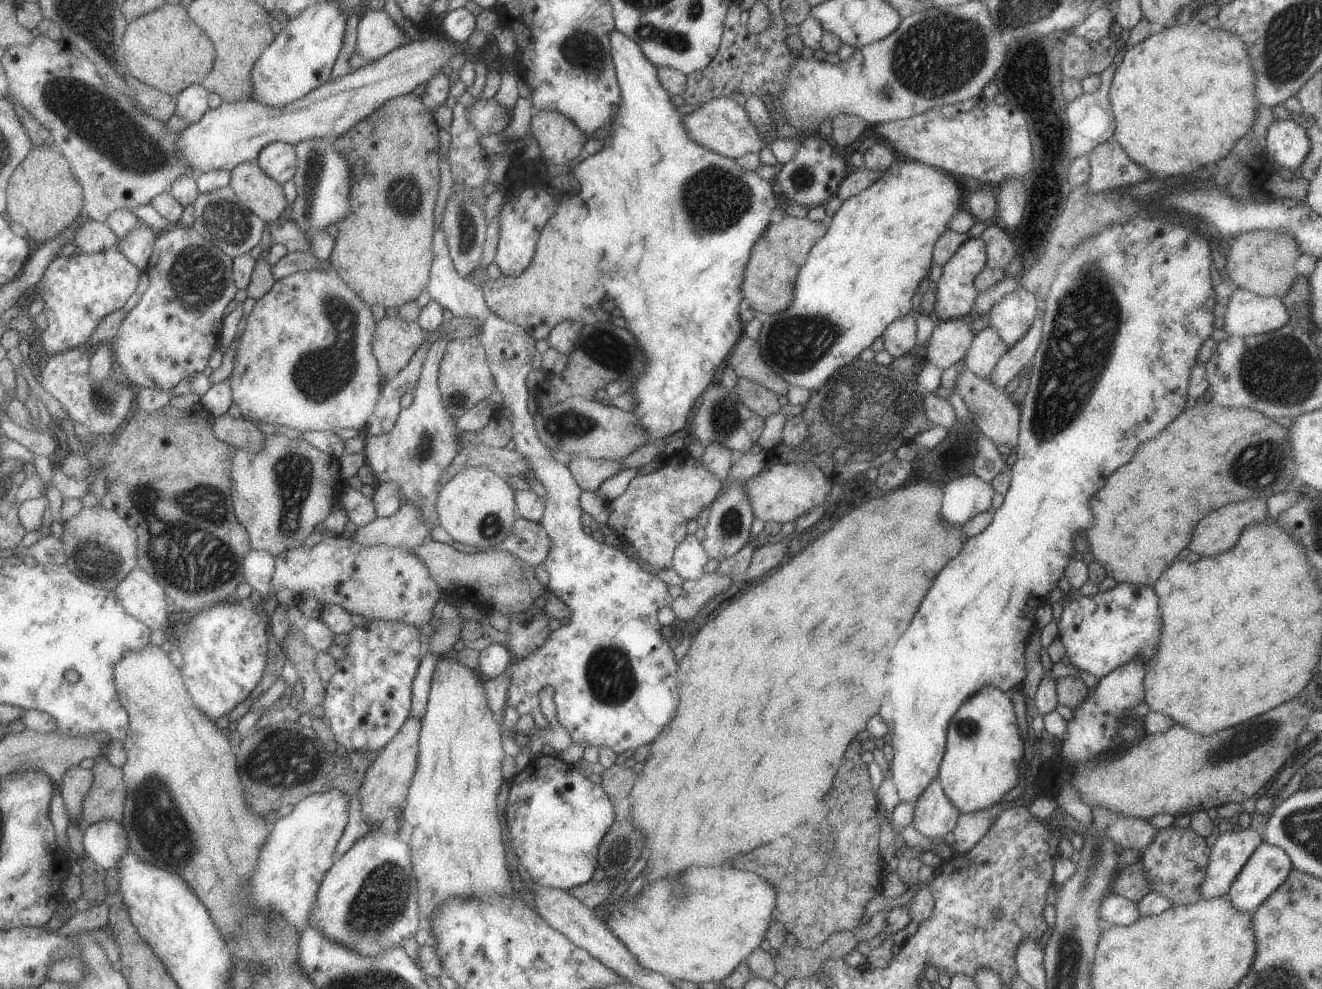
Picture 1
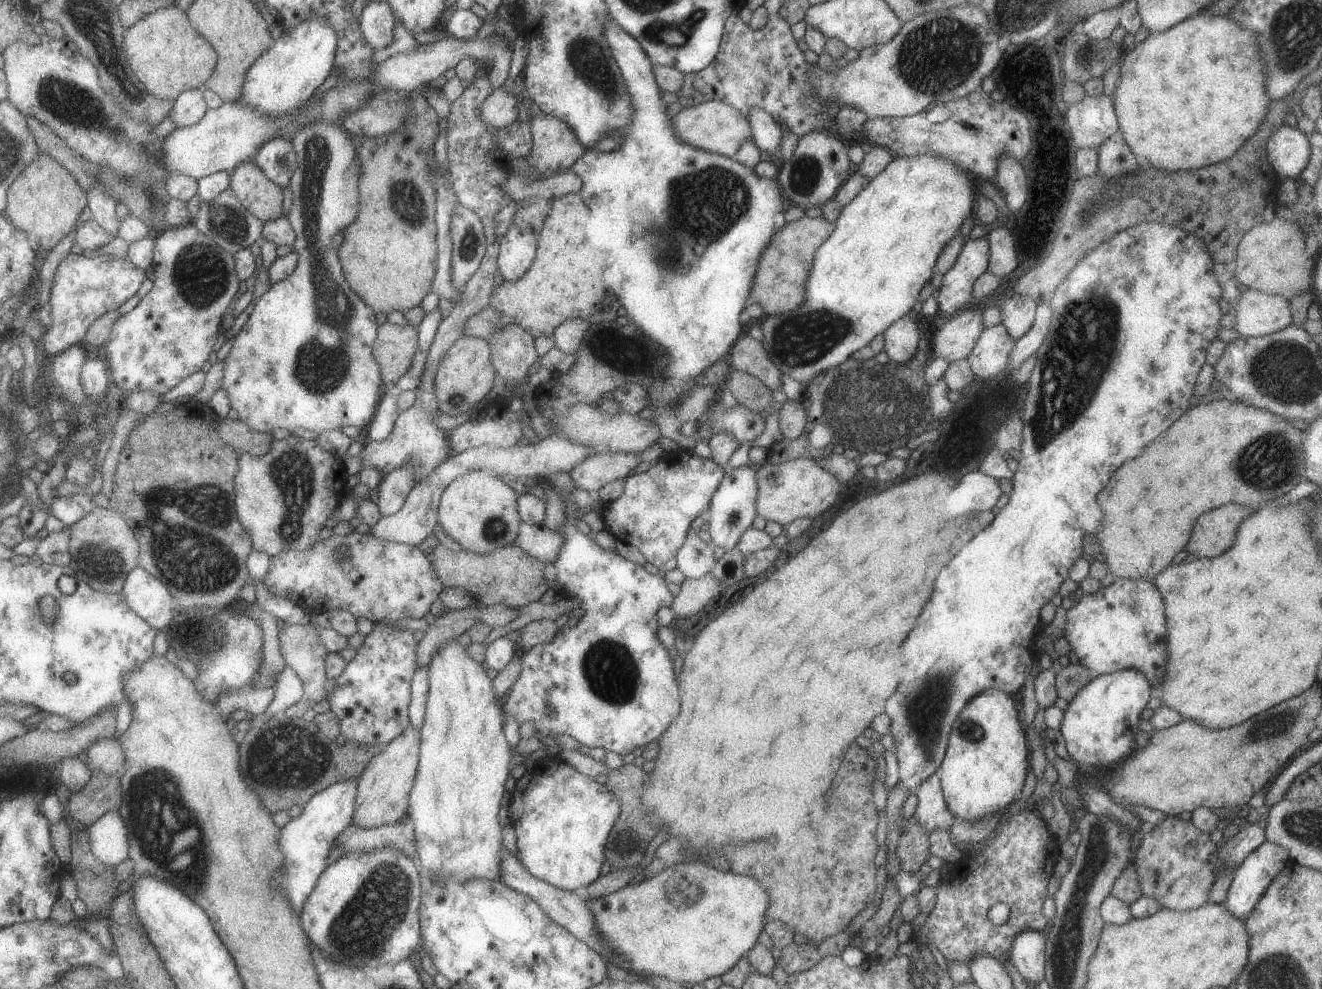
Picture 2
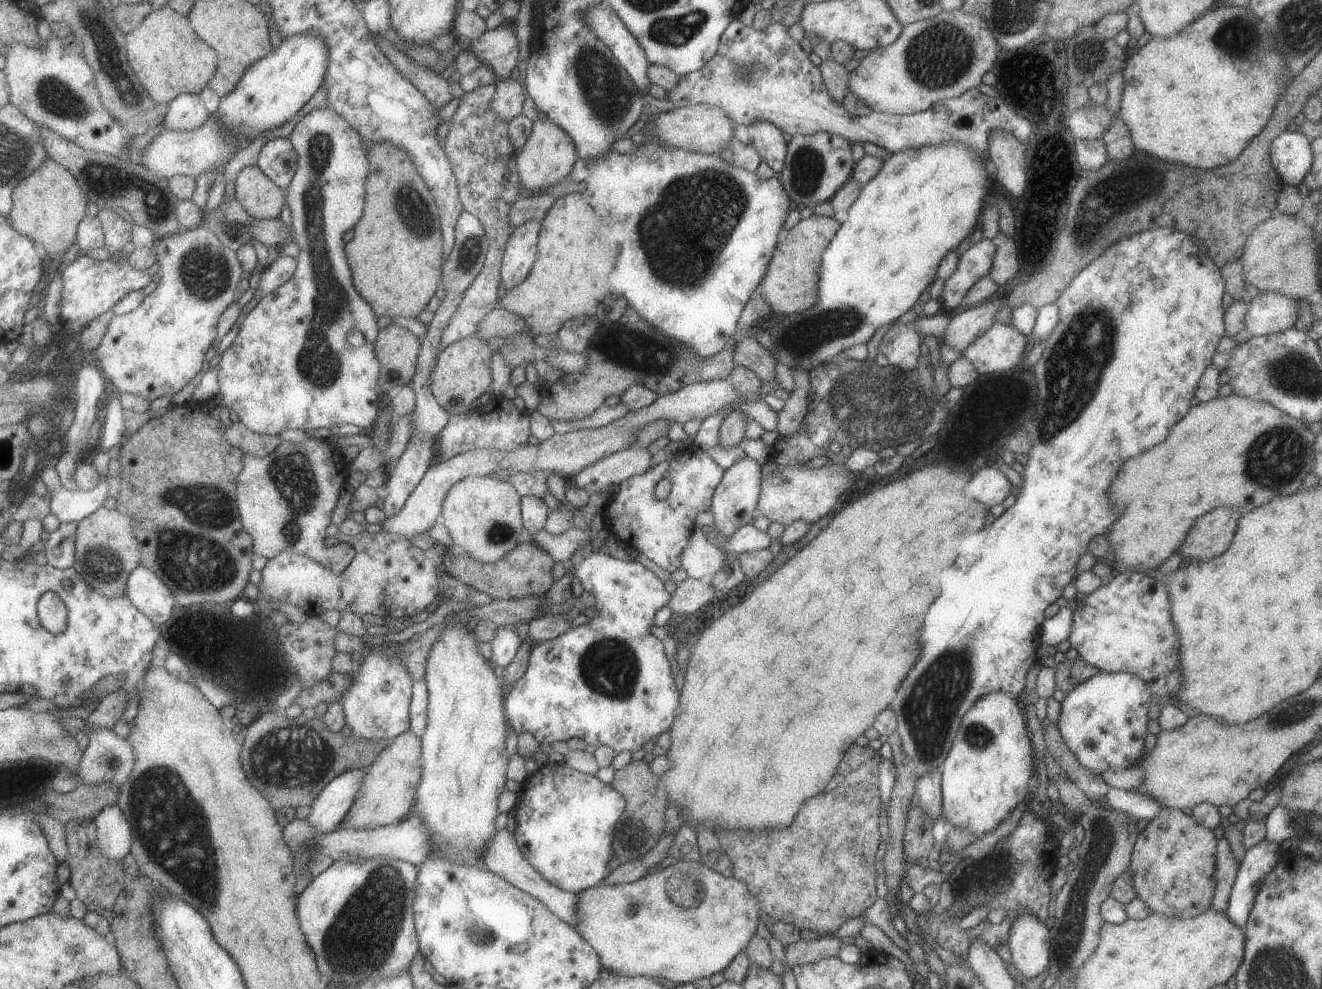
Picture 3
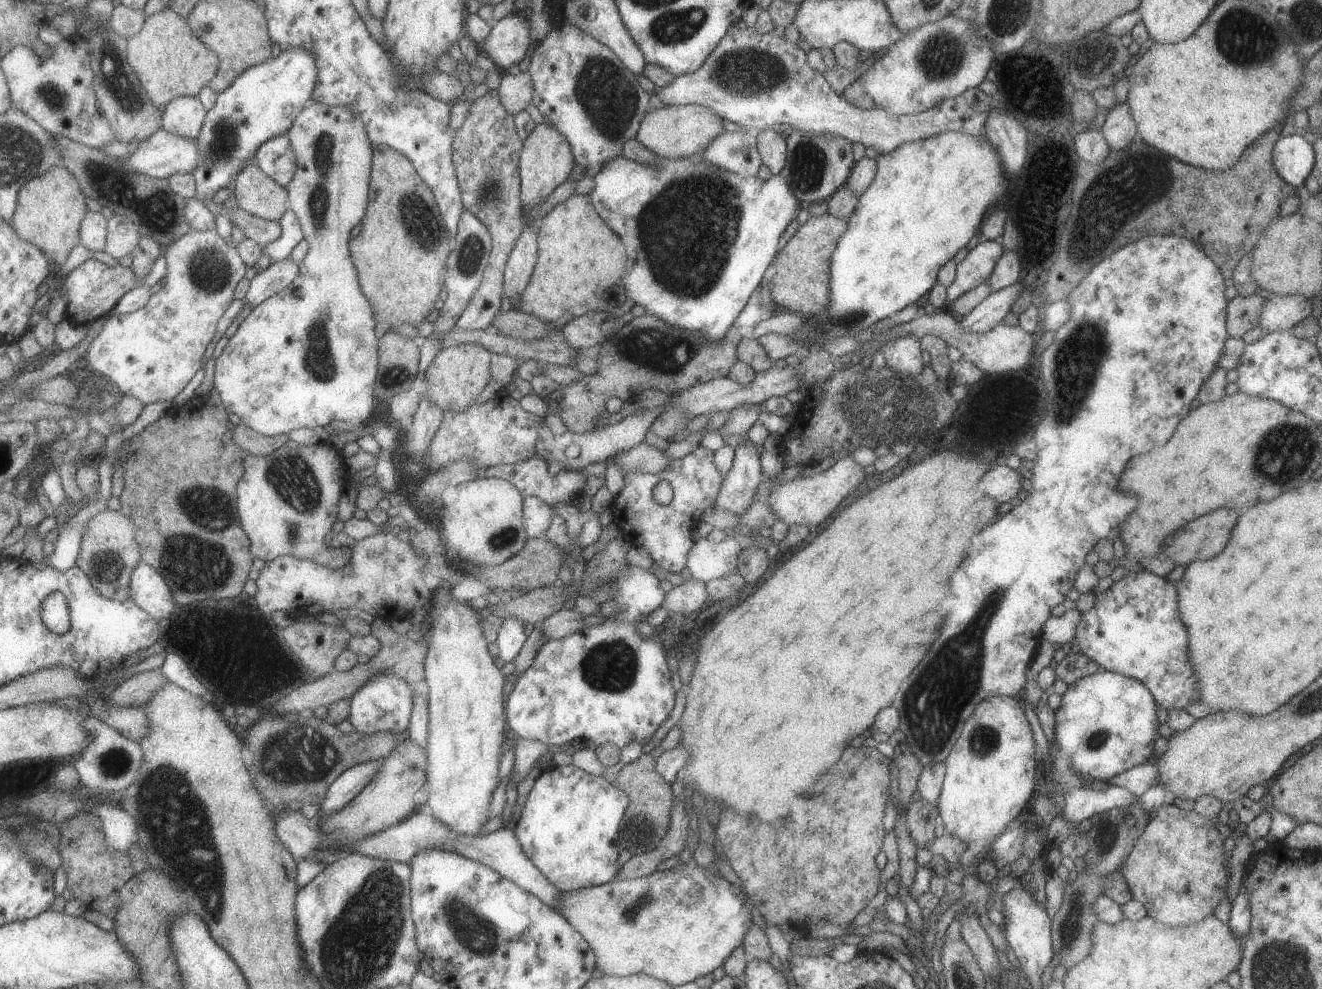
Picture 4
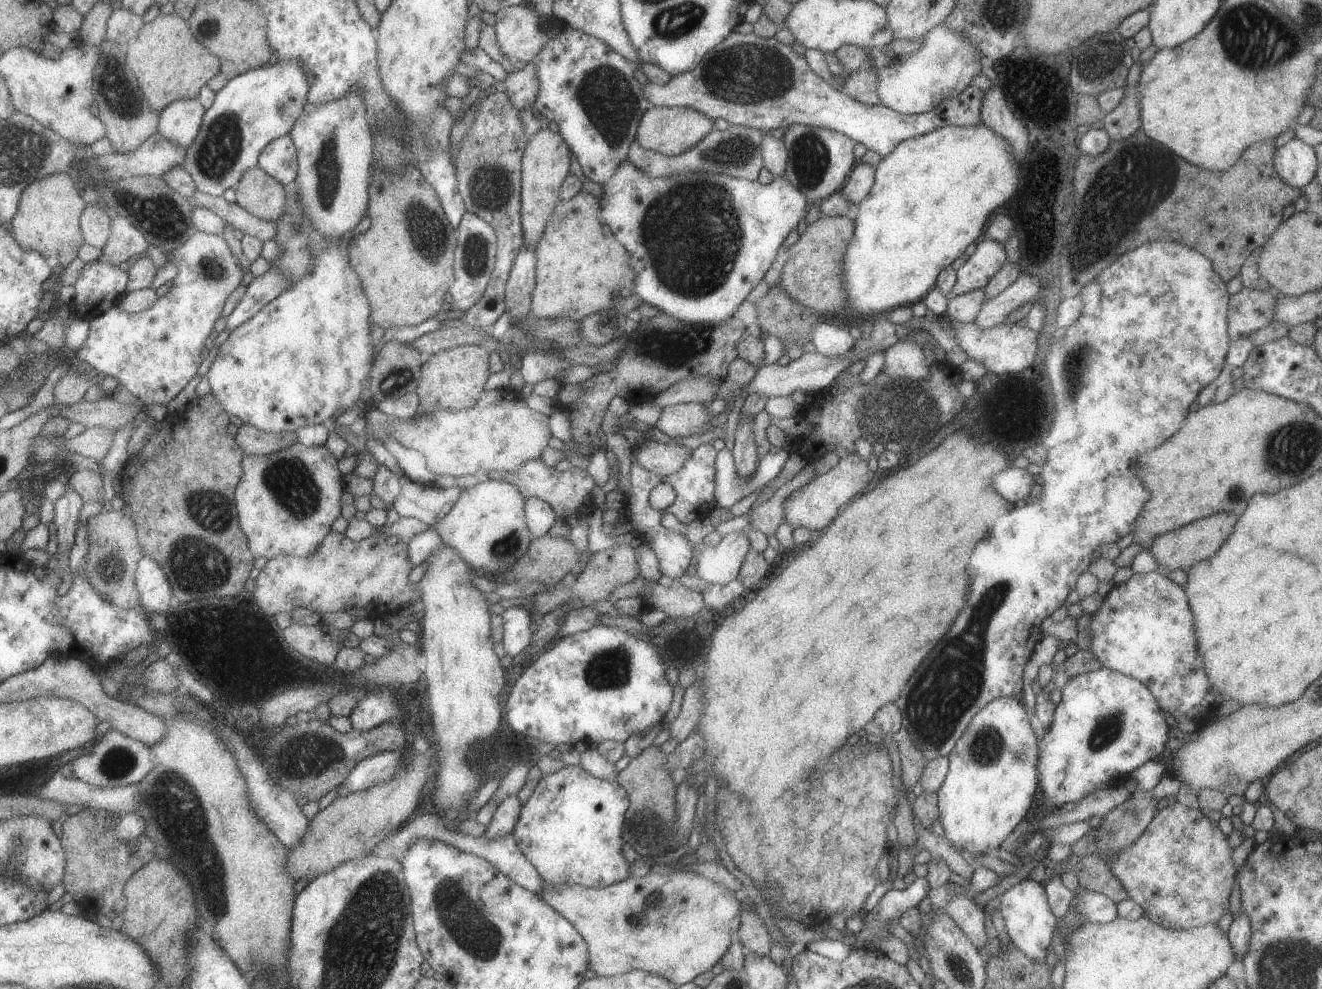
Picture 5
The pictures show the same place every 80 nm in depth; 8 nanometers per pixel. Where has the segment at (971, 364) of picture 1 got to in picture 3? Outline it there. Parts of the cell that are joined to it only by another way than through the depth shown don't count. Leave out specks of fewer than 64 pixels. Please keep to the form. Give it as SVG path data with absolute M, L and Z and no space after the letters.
M993 323L981 336L975 337L963 350L961 356L967 358L979 375L997 371L1007 371L1023 364L1028 340L1013 325Z

